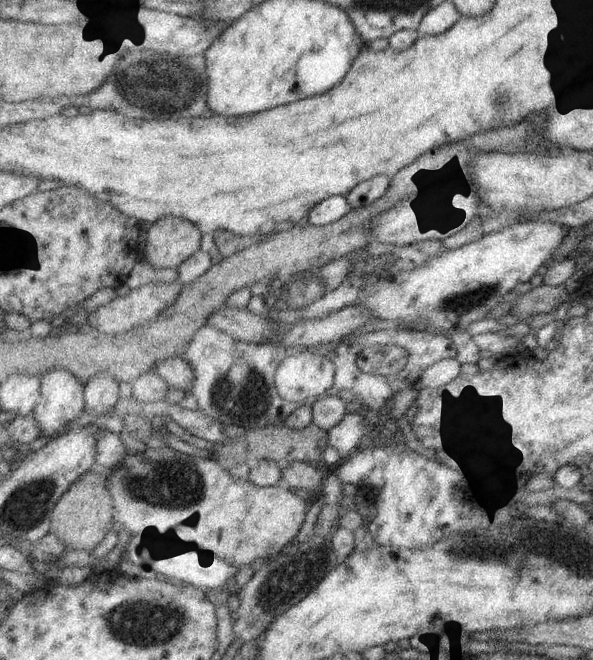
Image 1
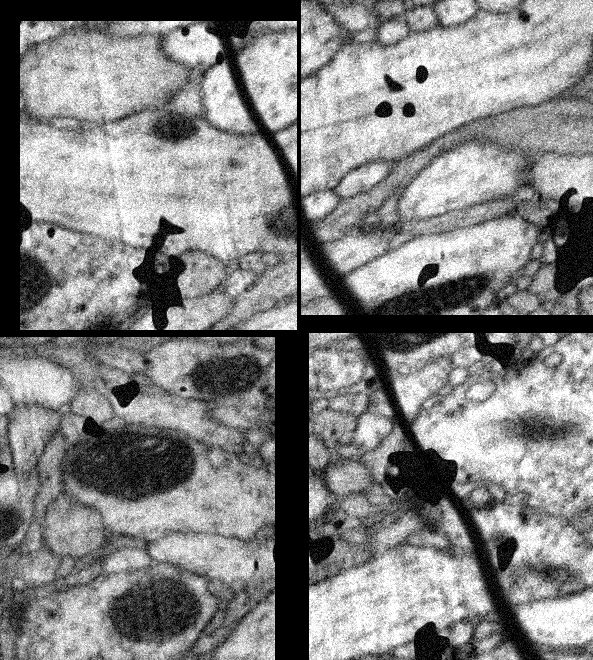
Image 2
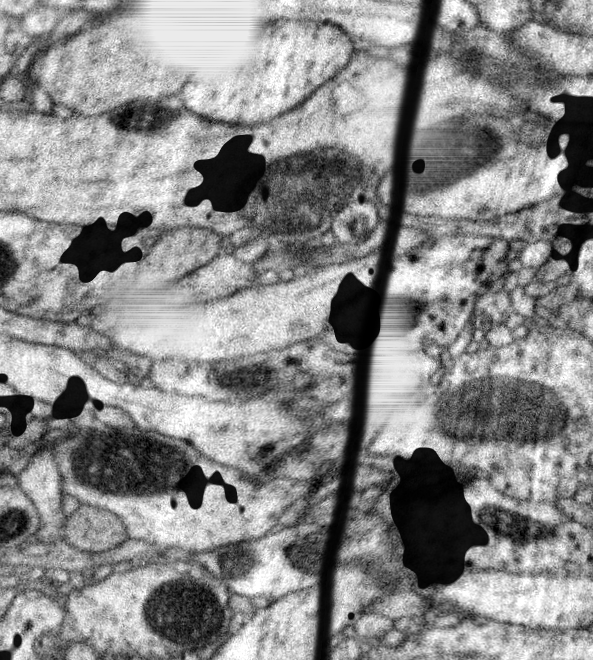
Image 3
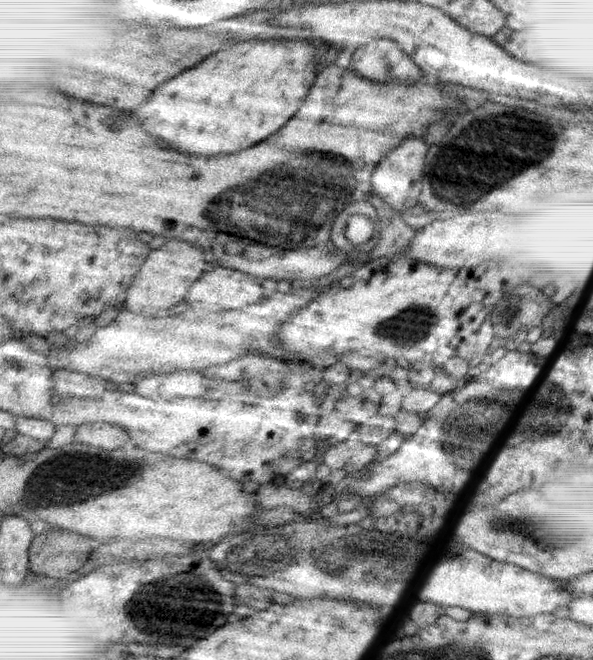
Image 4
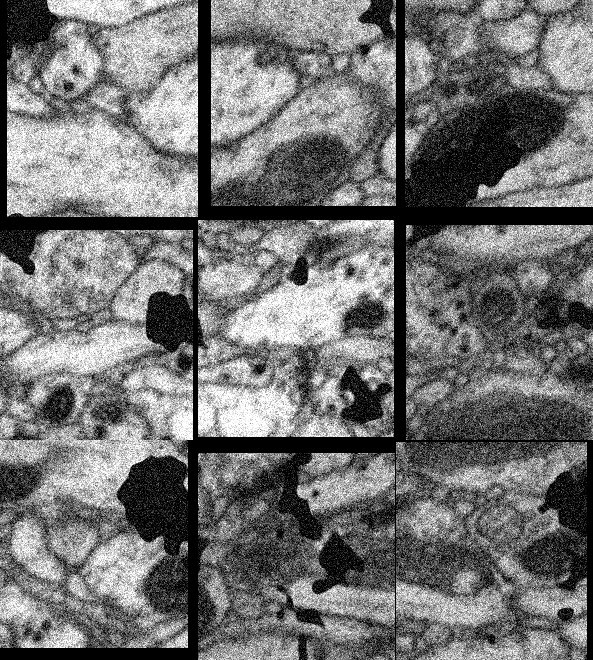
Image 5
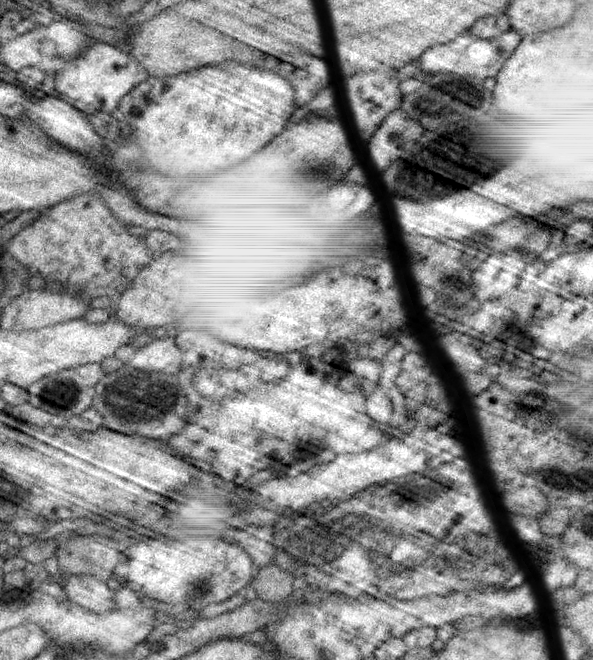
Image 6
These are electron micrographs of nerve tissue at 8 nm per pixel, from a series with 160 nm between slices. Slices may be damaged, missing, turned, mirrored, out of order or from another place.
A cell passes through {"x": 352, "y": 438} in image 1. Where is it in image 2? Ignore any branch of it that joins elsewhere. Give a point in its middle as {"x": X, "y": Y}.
{"x": 369, "y": 431}

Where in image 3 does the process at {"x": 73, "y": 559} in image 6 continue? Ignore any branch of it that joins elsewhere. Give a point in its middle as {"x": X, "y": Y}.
{"x": 91, "y": 530}

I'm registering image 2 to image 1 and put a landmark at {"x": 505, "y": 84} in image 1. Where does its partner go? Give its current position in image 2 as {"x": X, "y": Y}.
{"x": 515, "y": 79}

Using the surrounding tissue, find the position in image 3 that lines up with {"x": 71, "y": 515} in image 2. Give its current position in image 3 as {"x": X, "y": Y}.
{"x": 91, "y": 509}

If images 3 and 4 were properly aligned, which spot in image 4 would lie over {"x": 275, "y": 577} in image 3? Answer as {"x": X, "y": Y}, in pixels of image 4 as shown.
{"x": 283, "y": 574}

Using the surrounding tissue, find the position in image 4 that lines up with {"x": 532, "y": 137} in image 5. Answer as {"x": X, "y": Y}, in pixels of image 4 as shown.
{"x": 534, "y": 152}

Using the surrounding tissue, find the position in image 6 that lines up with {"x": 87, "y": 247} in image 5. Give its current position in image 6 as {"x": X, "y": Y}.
{"x": 101, "y": 235}

